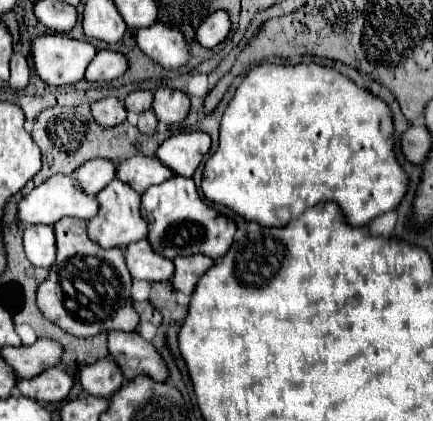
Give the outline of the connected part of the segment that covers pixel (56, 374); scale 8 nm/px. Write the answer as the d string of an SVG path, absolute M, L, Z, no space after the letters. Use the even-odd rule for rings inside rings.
M49 367L41 375L33 379L21 379L17 383L17 391L25 397L37 399L41 403L57 403L63 401L73 387L73 379L61 367Z

